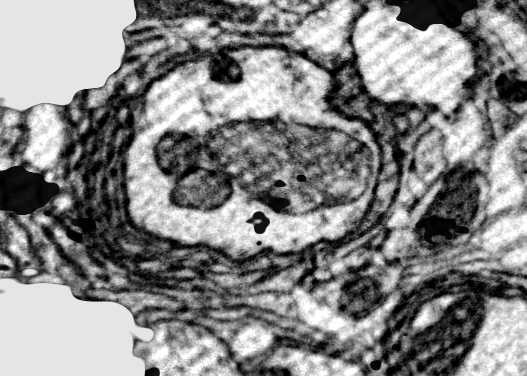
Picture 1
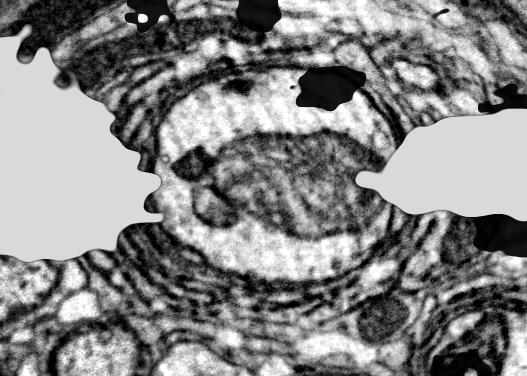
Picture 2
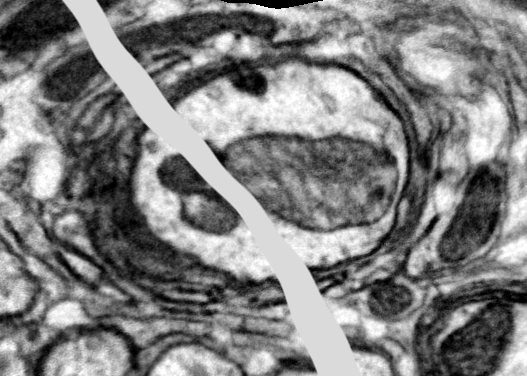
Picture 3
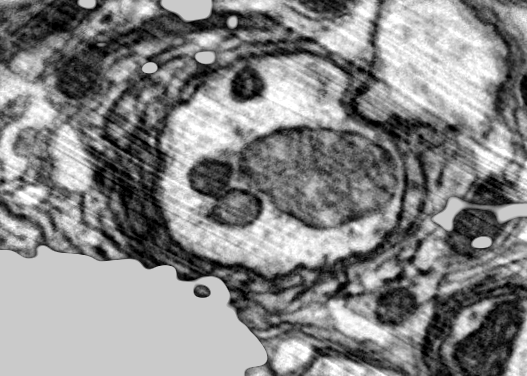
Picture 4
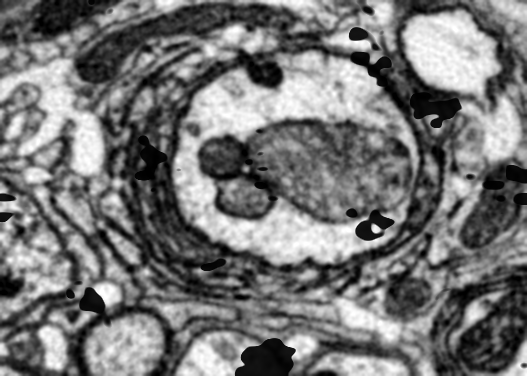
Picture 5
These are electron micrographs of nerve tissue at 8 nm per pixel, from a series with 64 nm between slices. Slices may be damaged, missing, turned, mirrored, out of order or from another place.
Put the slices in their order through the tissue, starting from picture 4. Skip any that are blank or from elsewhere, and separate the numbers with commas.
4, 1, 5, 3, 2

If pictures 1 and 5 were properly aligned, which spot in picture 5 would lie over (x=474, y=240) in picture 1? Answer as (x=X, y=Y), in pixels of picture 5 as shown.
(x=518, y=235)

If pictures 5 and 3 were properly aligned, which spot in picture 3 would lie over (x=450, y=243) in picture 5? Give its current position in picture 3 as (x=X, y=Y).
(x=427, y=256)

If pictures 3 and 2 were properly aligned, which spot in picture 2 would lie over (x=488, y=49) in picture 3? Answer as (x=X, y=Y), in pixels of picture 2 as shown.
(x=464, y=59)

